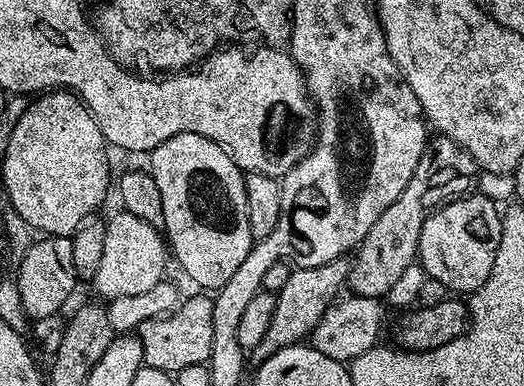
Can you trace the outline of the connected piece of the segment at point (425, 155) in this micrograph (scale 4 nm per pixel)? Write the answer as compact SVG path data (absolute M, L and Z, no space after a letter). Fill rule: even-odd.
M434 136L426 143L426 150L420 156L420 164L416 164L416 172L412 180L408 180L408 188L400 192L400 196L372 224L372 228L364 236L364 240L359 242L356 247L356 253L353 255L350 264L350 276L348 286L359 298L377 298L385 299L385 294L401 280L406 274L406 269L410 265L415 265L418 256L418 241L420 240L420 228L424 220L433 214L440 206L445 206L447 202L452 202L456 198L463 197L475 189L474 181L480 177L480 171L476 160L461 146L445 136Z

